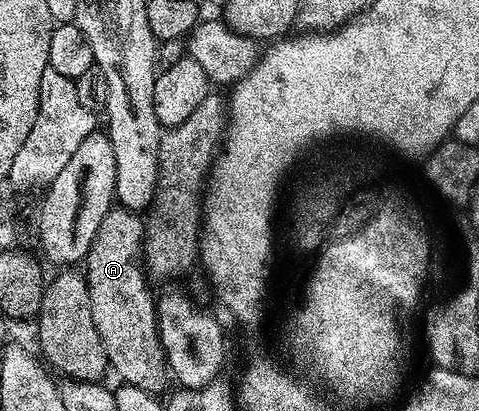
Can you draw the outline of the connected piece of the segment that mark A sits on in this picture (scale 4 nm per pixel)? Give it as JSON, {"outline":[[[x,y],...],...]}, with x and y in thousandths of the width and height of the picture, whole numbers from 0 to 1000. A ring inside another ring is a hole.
{"outline":[[[255,501],[234,504],[219,521],[182,613],[177,669],[194,745],[194,793],[203,793],[203,813],[211,813],[230,903],[242,905],[255,932],[340,959],[351,951],[349,925],[353,934],[349,866],[332,830],[332,771],[324,764],[328,730],[322,718],[315,723],[309,664],[294,640],[303,545],[282,526],[288,523],[280,513]]]}

